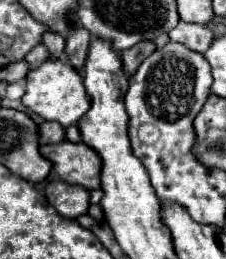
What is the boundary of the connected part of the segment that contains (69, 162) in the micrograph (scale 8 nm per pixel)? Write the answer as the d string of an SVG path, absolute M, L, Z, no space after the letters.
M63 141L57 145L41 145L41 153L53 161L53 171L67 183L71 185L81 185L85 189L99 189L99 171L101 171L101 161L95 149L89 149L85 143L71 143Z

